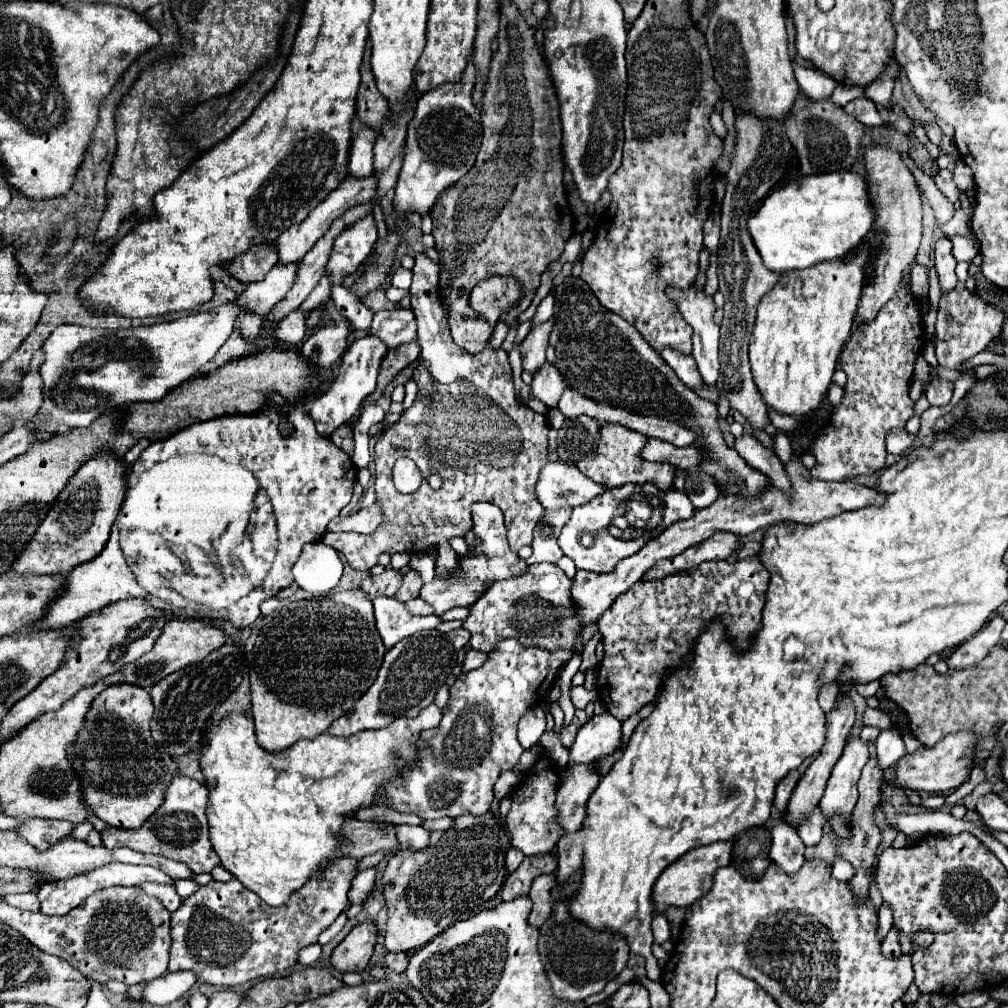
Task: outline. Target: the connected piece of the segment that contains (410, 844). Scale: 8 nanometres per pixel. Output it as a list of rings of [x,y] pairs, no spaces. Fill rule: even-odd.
[[[397,825],[397,841],[411,851],[423,851],[429,843],[429,831],[413,825]]]

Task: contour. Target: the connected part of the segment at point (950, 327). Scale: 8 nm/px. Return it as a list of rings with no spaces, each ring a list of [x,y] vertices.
[[[957,283],[949,293],[941,293],[935,323],[935,349],[939,365],[957,369],[965,359],[977,355],[1001,335],[1003,321],[1005,321],[1003,311],[983,301],[977,293],[967,291],[965,283]]]

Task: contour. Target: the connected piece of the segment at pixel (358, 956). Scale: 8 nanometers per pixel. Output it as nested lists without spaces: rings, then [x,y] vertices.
[[[363,921],[335,947],[331,955],[331,965],[345,973],[345,971],[363,971],[373,955],[377,943],[377,927],[373,921]]]

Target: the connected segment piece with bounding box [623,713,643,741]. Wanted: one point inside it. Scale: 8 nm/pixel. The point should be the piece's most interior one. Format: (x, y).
(629, 726)

